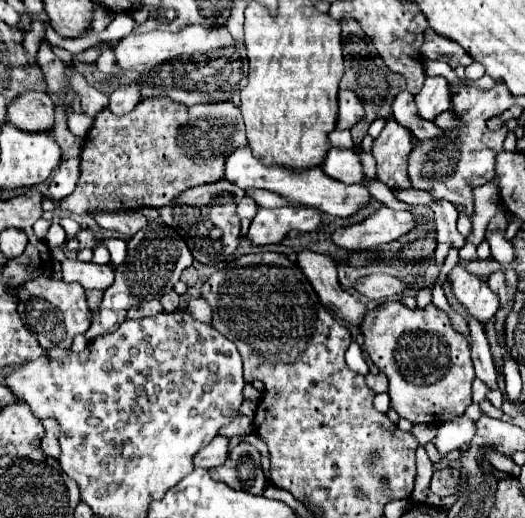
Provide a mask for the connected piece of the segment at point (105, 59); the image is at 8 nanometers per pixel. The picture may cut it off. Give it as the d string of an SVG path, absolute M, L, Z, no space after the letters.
M98 43L98 47L100 47L100 57L98 57L98 61L96 61L96 67L98 67L102 73L106 73L106 75L116 73L118 67L116 67L116 57L114 57L112 49L110 49L106 43Z

